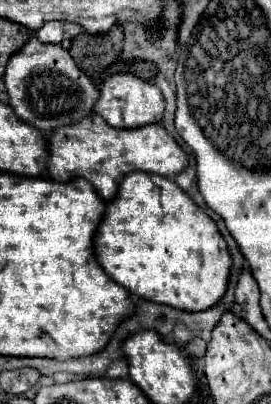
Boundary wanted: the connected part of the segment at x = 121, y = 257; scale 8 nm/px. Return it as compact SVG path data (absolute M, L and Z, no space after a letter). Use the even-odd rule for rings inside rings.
M144 171L128 173L114 197L114 201L106 203L104 221L98 227L94 237L94 249L104 271L124 289L134 293L136 297L170 305L182 311L206 311L210 305L216 305L226 289L232 269L232 257L228 253L228 245L222 239L218 227L178 185L160 175L150 175Z

